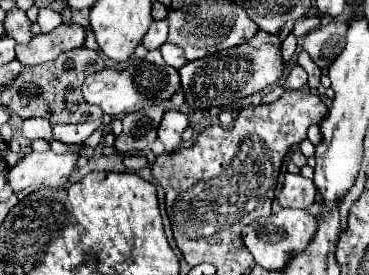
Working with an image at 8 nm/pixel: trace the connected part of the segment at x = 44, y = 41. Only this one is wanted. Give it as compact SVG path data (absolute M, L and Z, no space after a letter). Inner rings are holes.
M63 23L55 27L51 33L35 35L29 43L17 45L17 59L27 65L41 65L45 61L53 61L63 51L81 47L85 41L85 29L75 23Z

